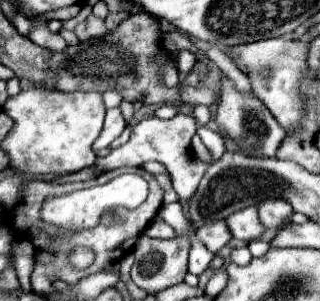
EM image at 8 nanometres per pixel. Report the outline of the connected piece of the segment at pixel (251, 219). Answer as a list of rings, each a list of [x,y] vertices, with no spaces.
[[[249,207],[249,209],[241,209],[233,215],[227,217],[227,225],[233,233],[235,239],[241,239],[245,243],[253,241],[253,239],[259,239],[265,231],[263,223],[259,221],[259,213],[257,213],[257,207]]]

